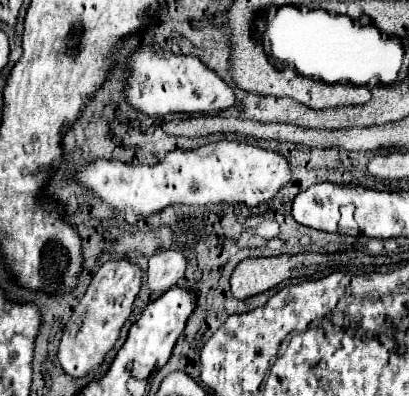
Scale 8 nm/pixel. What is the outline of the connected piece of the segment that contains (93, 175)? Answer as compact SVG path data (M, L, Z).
M219 141L193 151L171 151L155 165L127 165L121 161L97 159L75 173L73 181L93 189L103 203L113 207L117 217L135 223L137 219L149 217L175 203L209 205L233 201L257 207L269 203L287 183L287 177L289 169L285 157L249 143Z

